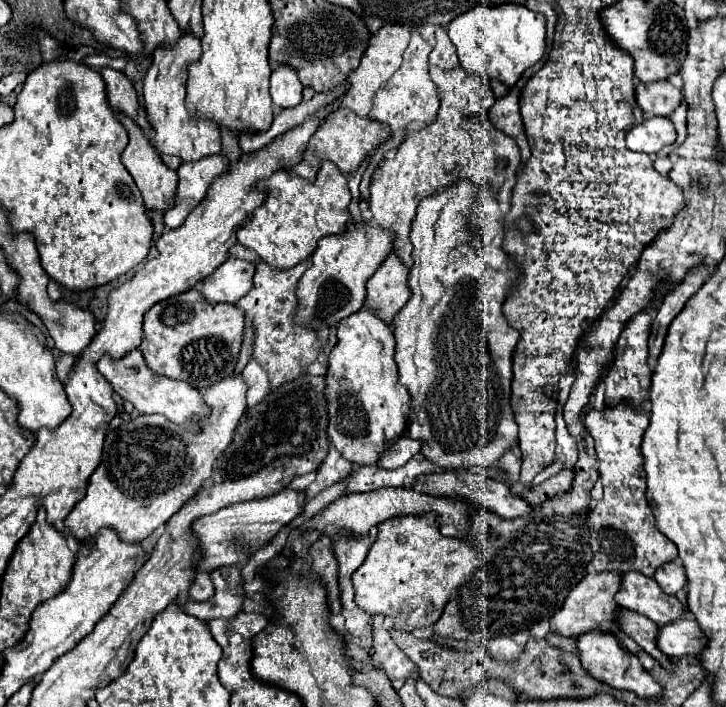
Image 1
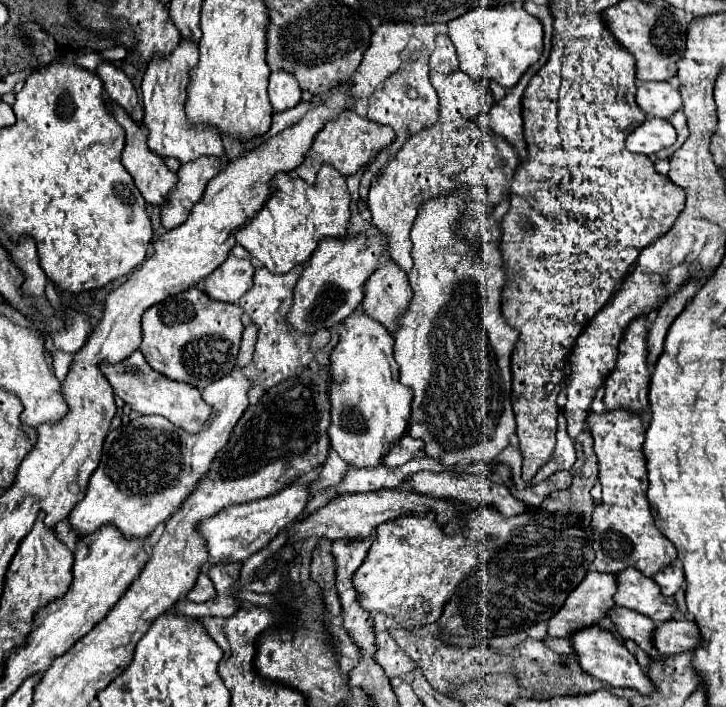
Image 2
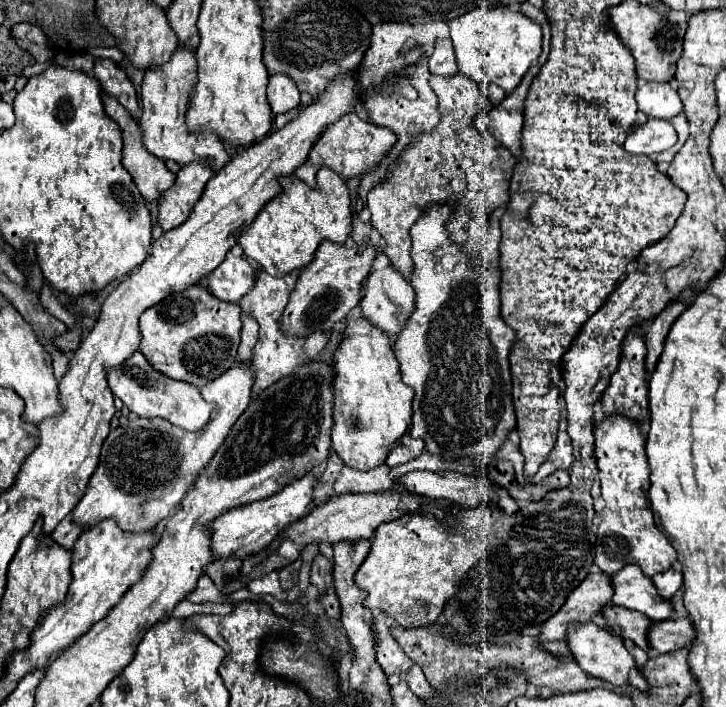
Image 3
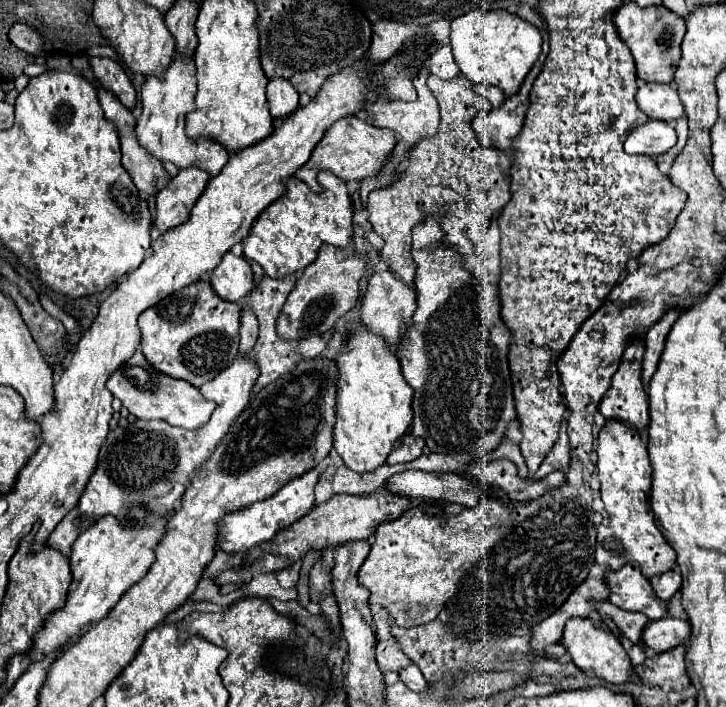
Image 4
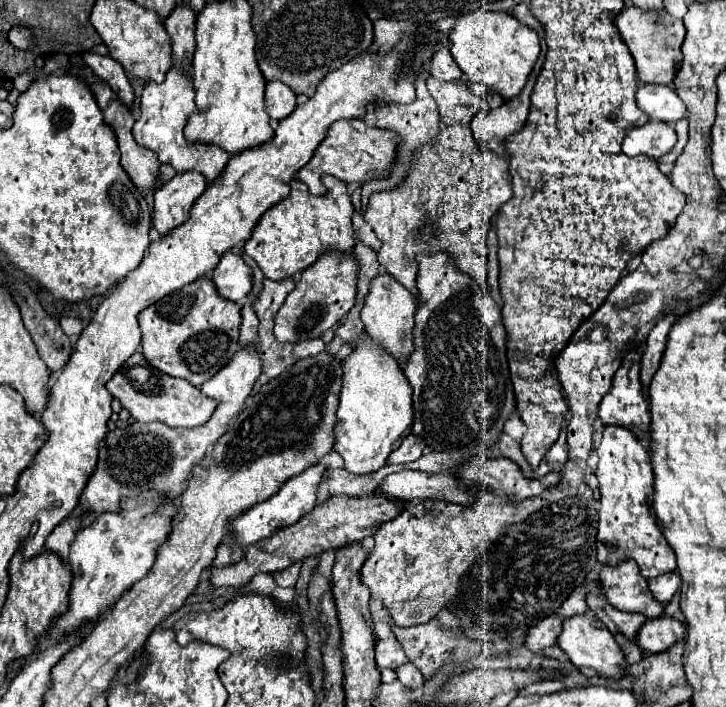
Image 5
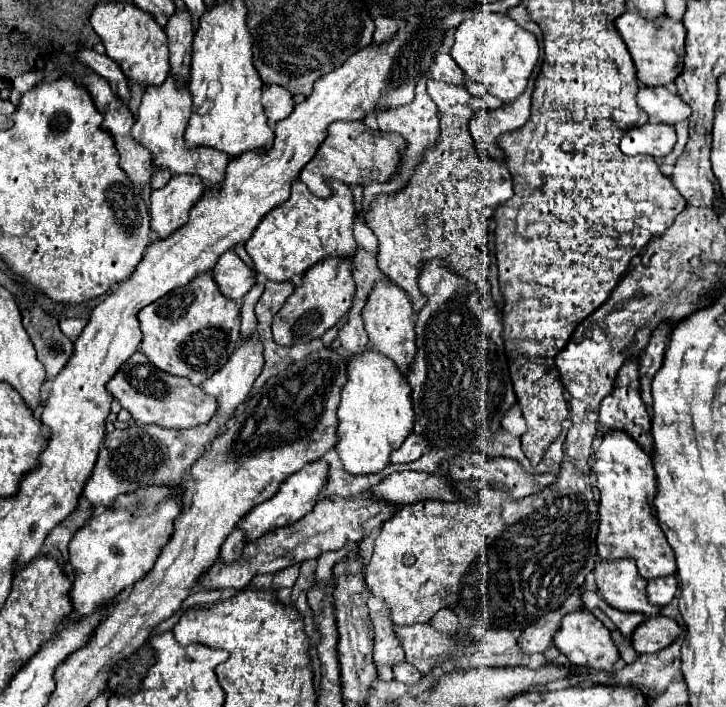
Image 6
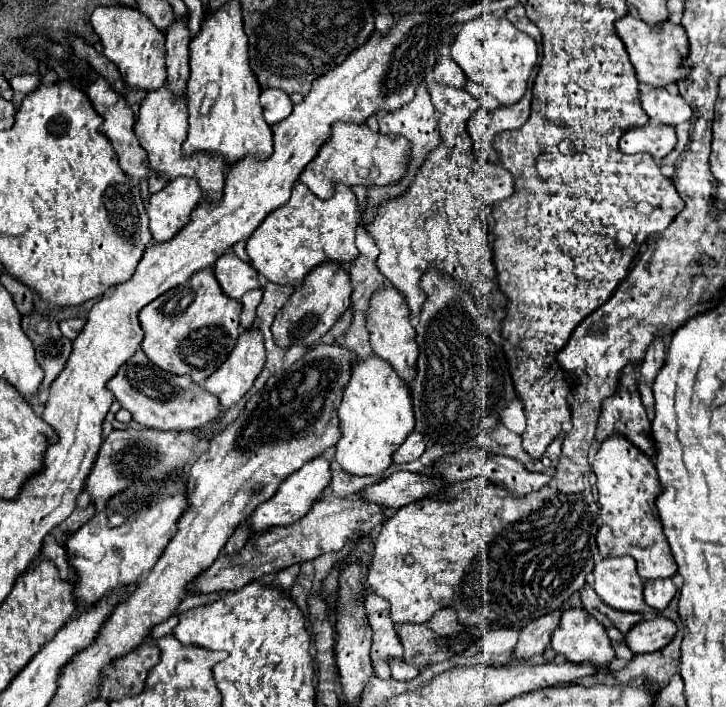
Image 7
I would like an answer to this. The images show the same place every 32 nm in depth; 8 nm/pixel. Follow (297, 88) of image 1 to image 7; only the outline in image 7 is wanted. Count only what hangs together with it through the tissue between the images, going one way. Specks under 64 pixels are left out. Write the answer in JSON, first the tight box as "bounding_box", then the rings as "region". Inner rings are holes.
{"bounding_box":[260,88,292,126],"region":[[[276,88],[262,90],[260,104],[264,108],[264,120],[268,126],[282,122],[292,112],[292,102],[290,102],[288,94],[282,90],[276,90]]]}

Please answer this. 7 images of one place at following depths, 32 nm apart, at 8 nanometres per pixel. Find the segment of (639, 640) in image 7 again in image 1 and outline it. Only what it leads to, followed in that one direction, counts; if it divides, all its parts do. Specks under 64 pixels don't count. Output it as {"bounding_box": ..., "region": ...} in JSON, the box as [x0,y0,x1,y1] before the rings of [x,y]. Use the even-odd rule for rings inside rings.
{"bounding_box":[658,616,706,658],"region":[[[690,616],[666,624],[658,632],[658,648],[668,658],[680,658],[686,654],[698,654],[706,646],[706,636],[702,634],[698,622]]]}

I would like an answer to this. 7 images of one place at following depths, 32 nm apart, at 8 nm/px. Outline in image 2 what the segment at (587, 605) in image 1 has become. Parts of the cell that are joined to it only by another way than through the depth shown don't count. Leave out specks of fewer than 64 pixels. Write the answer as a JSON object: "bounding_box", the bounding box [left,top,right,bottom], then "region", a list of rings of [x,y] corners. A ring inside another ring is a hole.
{"bounding_box":[548,572,616,638],"region":[[[588,572],[588,576],[580,582],[580,586],[566,598],[564,606],[548,620],[548,636],[550,638],[568,638],[570,632],[576,628],[584,628],[594,624],[600,618],[606,618],[604,614],[614,606],[614,596],[616,592],[616,576],[614,574],[602,574],[602,572]]]}

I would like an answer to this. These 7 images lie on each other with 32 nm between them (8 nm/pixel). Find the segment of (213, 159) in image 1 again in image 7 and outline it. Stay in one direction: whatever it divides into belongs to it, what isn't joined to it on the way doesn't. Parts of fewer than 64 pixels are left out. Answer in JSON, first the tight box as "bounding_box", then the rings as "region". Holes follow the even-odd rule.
{"bounding_box":[148,178,202,242],"region":[[[176,178],[168,186],[164,186],[158,194],[150,196],[148,216],[150,216],[150,232],[154,236],[154,242],[168,242],[174,238],[190,220],[190,212],[202,202],[202,190],[196,180],[192,178]]]}

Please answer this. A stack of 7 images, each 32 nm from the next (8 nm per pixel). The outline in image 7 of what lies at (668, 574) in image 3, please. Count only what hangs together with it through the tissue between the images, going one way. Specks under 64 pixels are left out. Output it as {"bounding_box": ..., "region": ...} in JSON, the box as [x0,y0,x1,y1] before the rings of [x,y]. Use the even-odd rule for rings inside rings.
{"bounding_box":[644,578,676,612],"region":[[[670,578],[644,582],[644,604],[654,608],[656,612],[662,612],[670,604],[674,594],[676,594],[676,586]]]}

